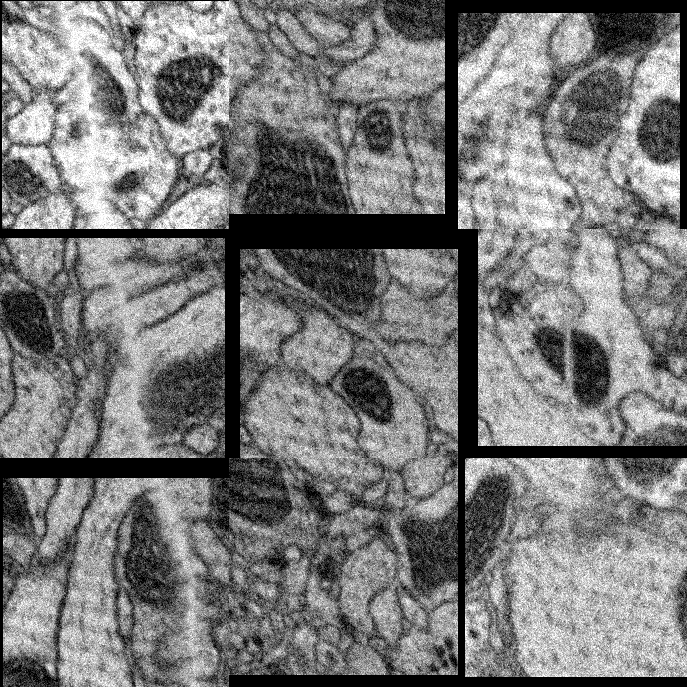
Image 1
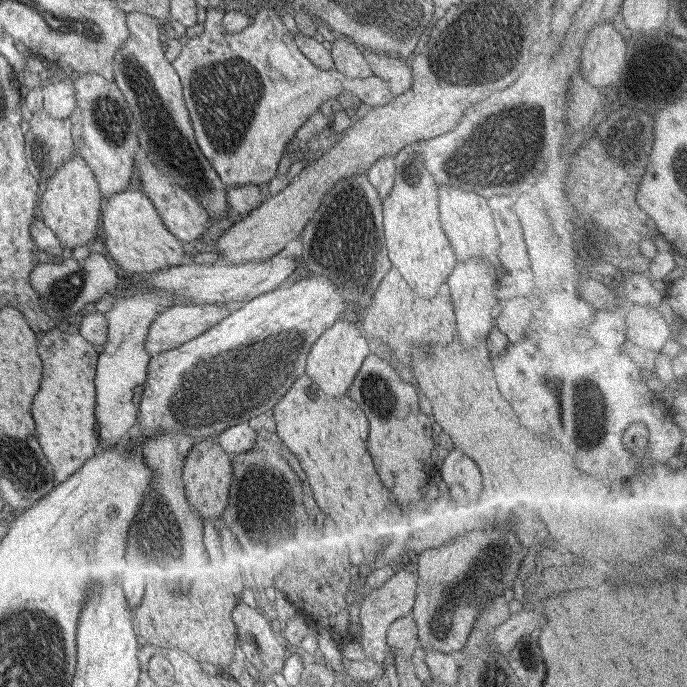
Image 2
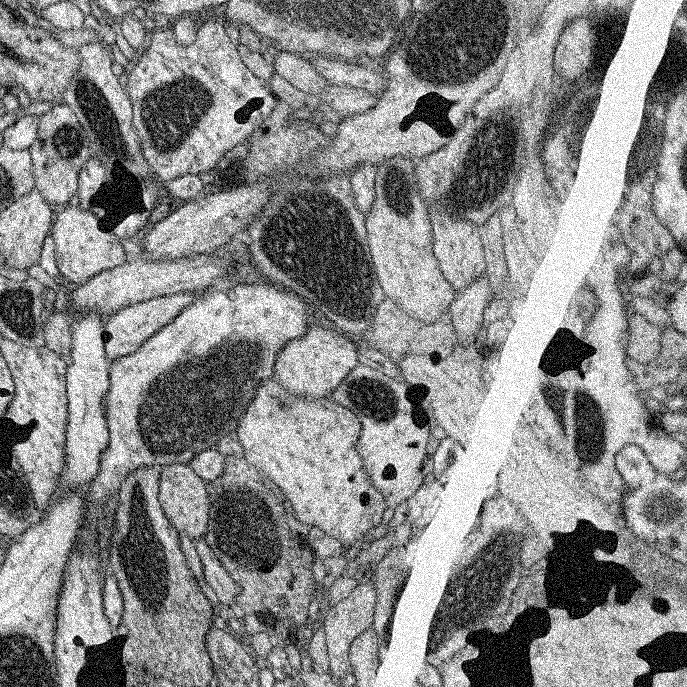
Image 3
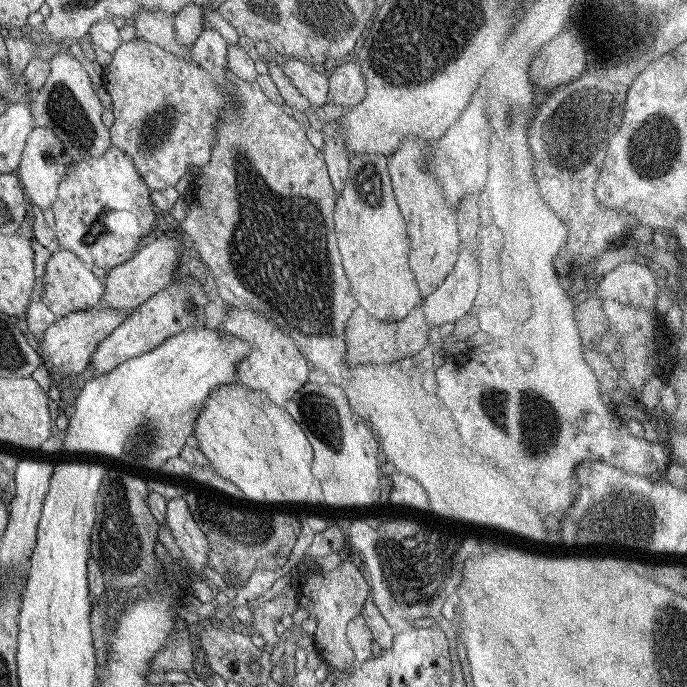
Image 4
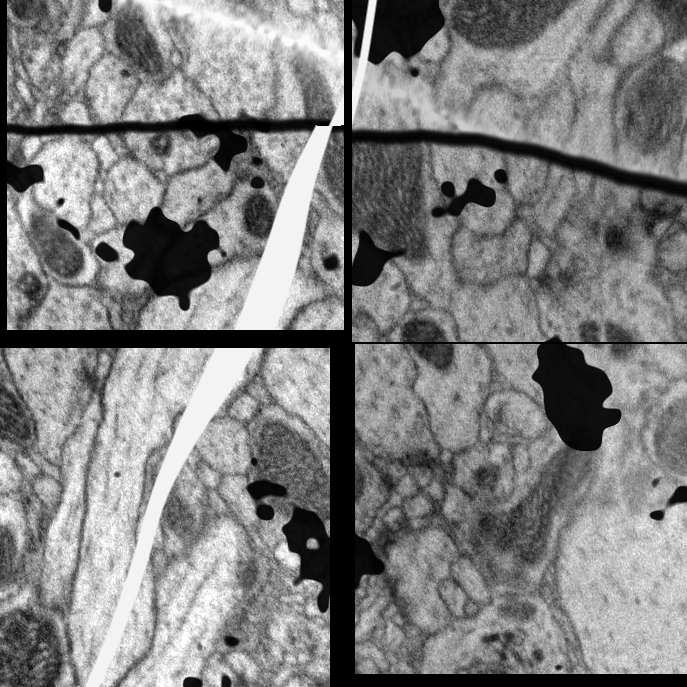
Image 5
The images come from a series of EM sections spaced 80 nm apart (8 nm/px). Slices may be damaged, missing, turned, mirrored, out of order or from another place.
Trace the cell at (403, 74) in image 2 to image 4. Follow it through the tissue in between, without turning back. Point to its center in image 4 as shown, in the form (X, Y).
(315, 86)

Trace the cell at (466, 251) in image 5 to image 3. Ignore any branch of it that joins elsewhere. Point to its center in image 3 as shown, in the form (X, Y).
(400, 334)

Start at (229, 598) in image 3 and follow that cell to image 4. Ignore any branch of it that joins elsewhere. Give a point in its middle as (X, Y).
(196, 550)

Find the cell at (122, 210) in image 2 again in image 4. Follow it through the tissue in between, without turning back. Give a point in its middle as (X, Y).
(70, 287)

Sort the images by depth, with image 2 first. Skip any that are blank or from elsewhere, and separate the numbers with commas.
2, 3, 1, 4, 5

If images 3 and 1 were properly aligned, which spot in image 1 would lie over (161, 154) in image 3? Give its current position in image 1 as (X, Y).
(170, 130)

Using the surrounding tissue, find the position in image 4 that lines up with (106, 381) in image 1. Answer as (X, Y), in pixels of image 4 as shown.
(75, 396)

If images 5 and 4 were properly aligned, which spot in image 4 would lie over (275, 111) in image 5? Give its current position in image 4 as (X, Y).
(204, 167)

